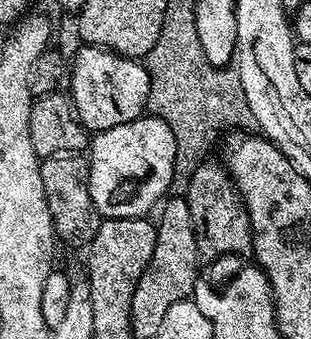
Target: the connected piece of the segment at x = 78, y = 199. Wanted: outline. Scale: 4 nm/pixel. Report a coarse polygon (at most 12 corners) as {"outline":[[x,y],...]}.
{"outline":[[46,157],[42,191],[57,238],[87,247],[102,220],[88,158]]}

